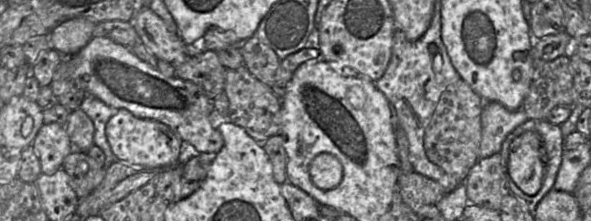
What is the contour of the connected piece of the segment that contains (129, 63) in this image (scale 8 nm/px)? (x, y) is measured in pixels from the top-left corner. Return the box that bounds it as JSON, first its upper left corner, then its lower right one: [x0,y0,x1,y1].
[64,37,223,154]

